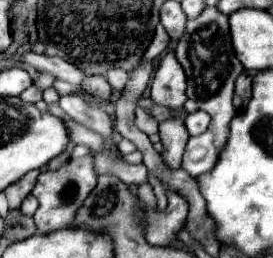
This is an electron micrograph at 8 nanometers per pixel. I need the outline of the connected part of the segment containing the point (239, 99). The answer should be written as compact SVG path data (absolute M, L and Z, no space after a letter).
M242 73L236 79L236 91L234 91L234 107L244 109L252 97L252 77L248 73Z

